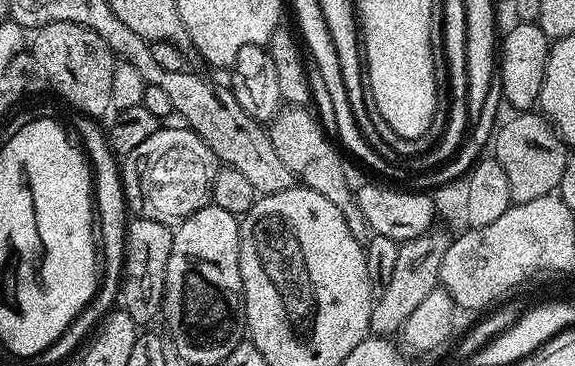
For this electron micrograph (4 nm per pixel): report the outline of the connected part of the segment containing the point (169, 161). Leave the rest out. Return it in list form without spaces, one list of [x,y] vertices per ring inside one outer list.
[[[161,126],[157,132],[150,134],[150,138],[146,138],[146,142],[130,150],[130,154],[122,160],[122,183],[127,207],[136,216],[150,218],[169,226],[181,224],[186,216],[194,214],[209,203],[214,174],[218,167],[218,161],[210,146],[206,146],[206,142],[202,142],[202,138],[198,138],[198,134],[194,134],[191,128],[179,127]]]

